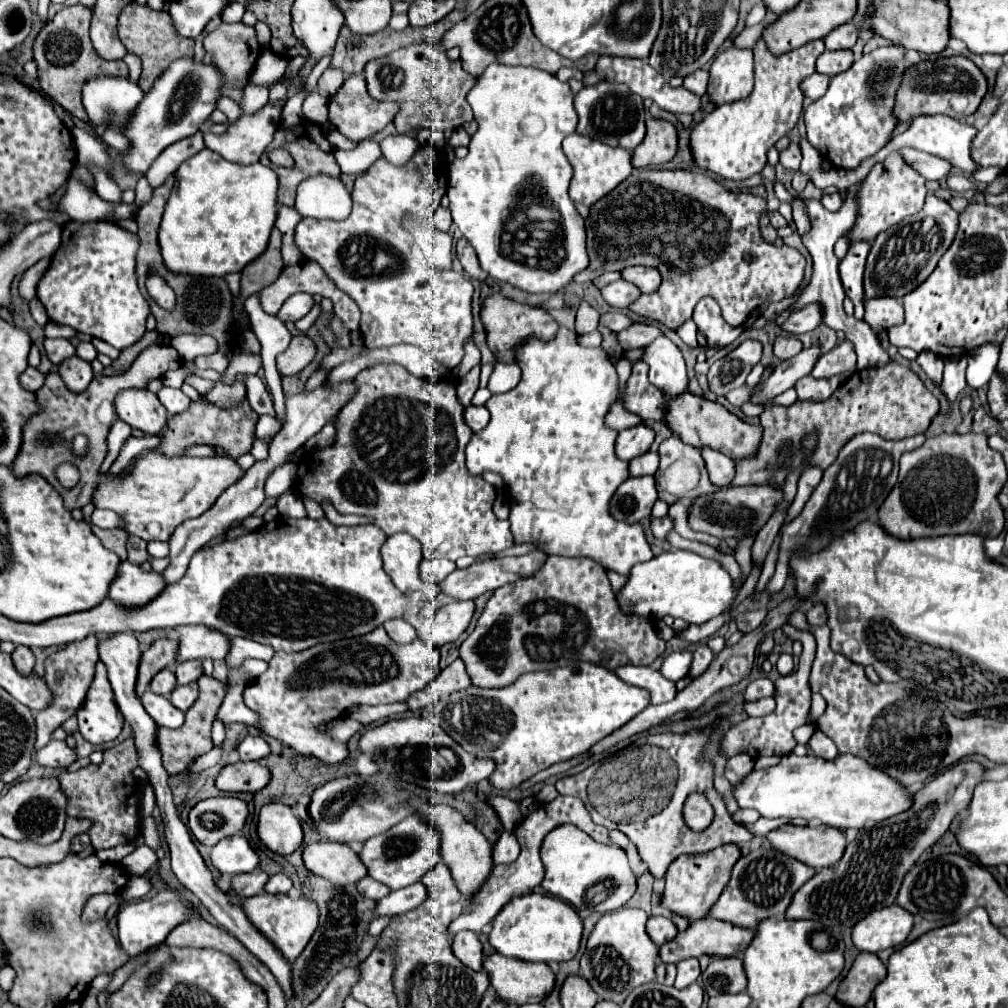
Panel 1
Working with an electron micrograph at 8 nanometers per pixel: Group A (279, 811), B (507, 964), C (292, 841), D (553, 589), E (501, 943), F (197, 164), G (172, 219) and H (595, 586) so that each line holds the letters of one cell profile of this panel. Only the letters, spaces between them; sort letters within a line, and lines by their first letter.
A C
B
D H
E
F G

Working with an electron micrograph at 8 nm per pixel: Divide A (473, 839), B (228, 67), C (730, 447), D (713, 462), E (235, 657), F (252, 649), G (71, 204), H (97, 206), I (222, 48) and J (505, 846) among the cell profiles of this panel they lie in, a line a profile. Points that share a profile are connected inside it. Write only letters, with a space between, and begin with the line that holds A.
A
B I
C
D
E F
G H
J

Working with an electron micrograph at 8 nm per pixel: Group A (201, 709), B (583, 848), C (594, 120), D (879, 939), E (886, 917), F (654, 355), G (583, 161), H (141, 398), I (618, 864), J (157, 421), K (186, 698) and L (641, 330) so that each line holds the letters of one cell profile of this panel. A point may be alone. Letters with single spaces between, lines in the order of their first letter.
A
B I
C
D E
F
G
H J
K
L

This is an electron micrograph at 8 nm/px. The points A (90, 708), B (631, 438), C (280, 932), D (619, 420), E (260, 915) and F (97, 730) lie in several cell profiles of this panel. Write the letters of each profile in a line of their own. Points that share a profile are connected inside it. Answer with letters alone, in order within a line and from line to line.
A F
B
C E
D

